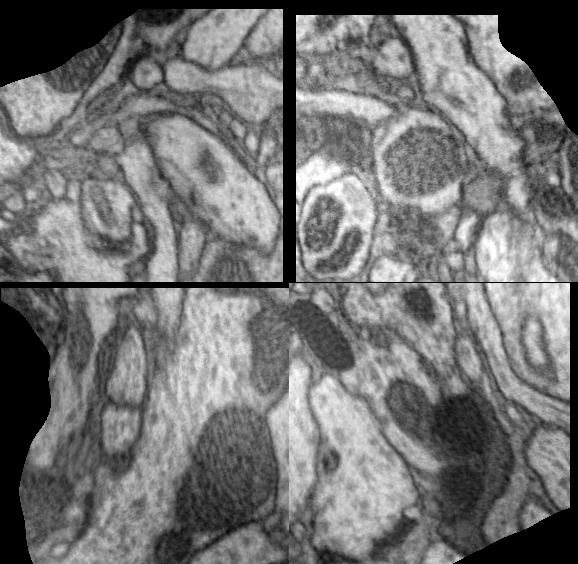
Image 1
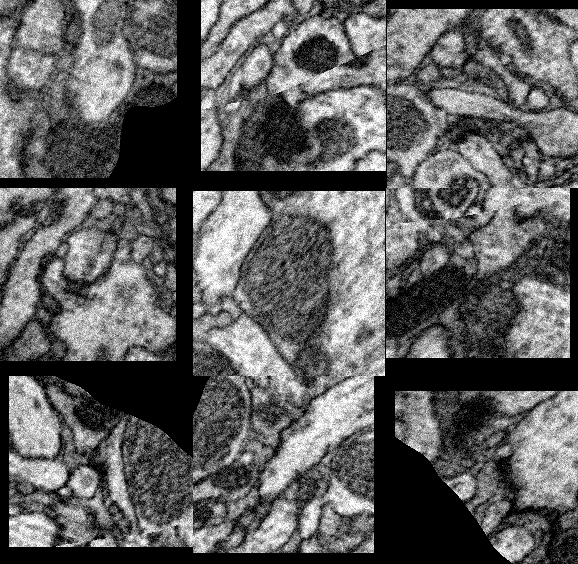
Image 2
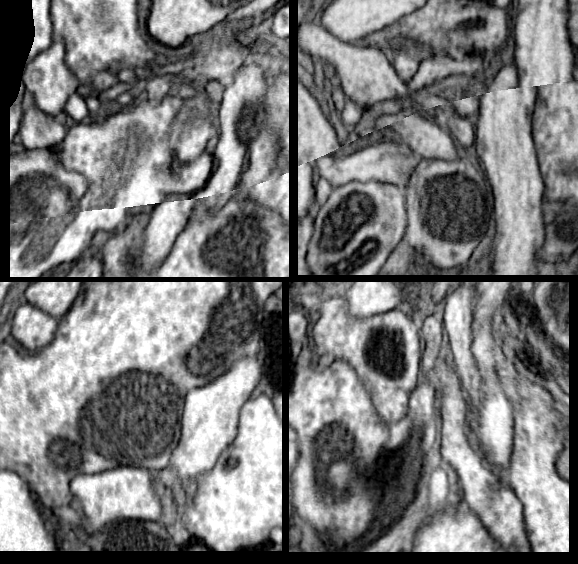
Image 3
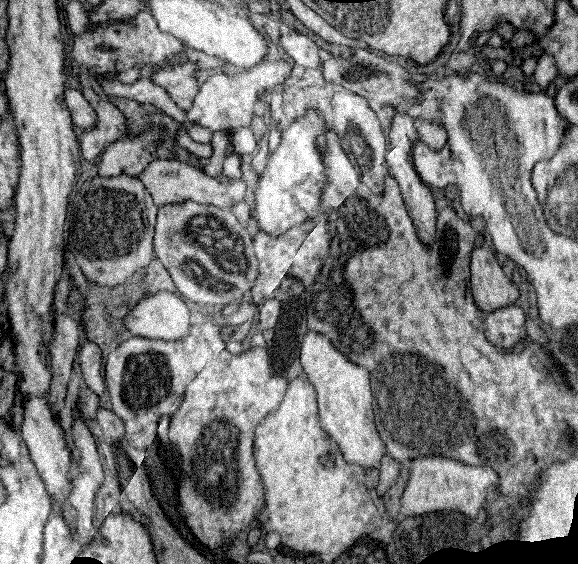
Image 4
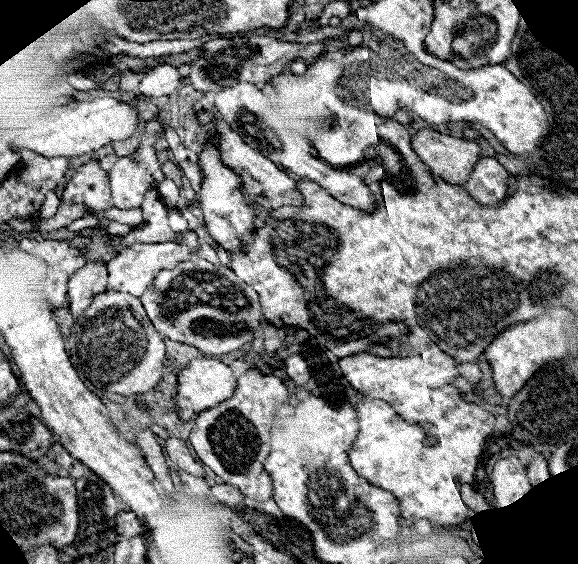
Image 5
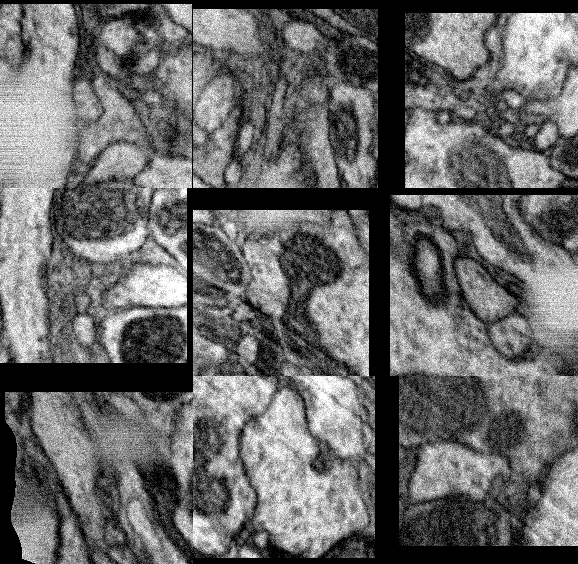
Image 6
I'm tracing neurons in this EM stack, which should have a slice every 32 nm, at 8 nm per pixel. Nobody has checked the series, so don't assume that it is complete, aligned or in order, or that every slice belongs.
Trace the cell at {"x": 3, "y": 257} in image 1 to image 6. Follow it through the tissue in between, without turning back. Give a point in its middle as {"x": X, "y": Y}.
{"x": 577, "y": 155}

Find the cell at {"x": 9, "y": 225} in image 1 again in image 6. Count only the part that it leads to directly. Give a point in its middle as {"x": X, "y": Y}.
{"x": 547, "y": 136}

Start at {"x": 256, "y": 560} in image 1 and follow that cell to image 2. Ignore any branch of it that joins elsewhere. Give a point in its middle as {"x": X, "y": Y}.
{"x": 251, "y": 354}

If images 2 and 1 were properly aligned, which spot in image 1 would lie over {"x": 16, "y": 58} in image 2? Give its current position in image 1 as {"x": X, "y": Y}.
{"x": 135, "y": 421}

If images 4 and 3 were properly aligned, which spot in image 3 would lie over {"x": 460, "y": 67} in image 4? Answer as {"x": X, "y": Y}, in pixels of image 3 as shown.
{"x": 159, "y": 90}

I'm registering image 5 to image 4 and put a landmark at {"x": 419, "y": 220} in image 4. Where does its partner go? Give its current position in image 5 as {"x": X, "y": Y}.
{"x": 357, "y": 200}

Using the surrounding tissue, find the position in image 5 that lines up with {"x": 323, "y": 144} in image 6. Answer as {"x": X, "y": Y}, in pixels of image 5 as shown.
{"x": 243, "y": 152}

